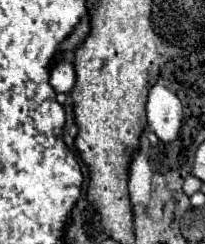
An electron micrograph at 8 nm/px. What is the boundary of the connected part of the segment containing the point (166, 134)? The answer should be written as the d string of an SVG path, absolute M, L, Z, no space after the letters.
M156 83L150 89L146 111L148 127L158 135L160 141L170 143L178 137L182 121L182 103L168 87Z

